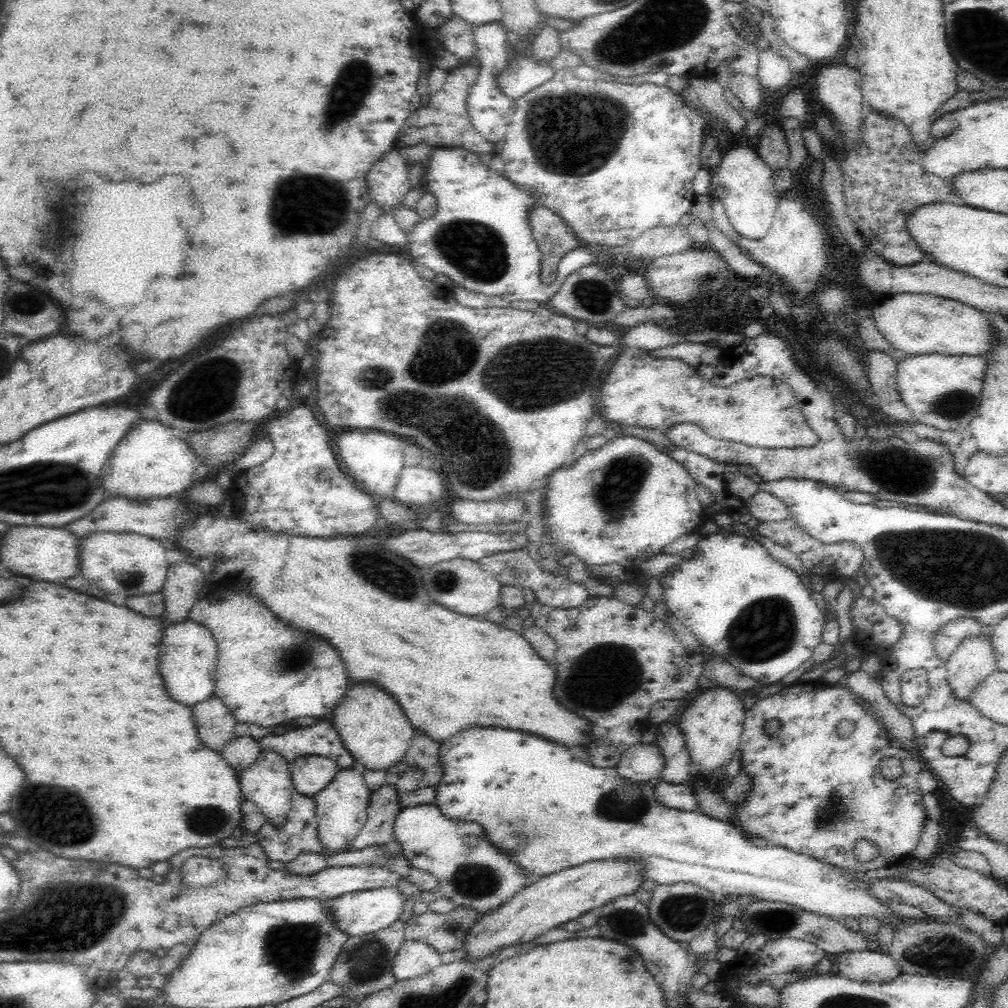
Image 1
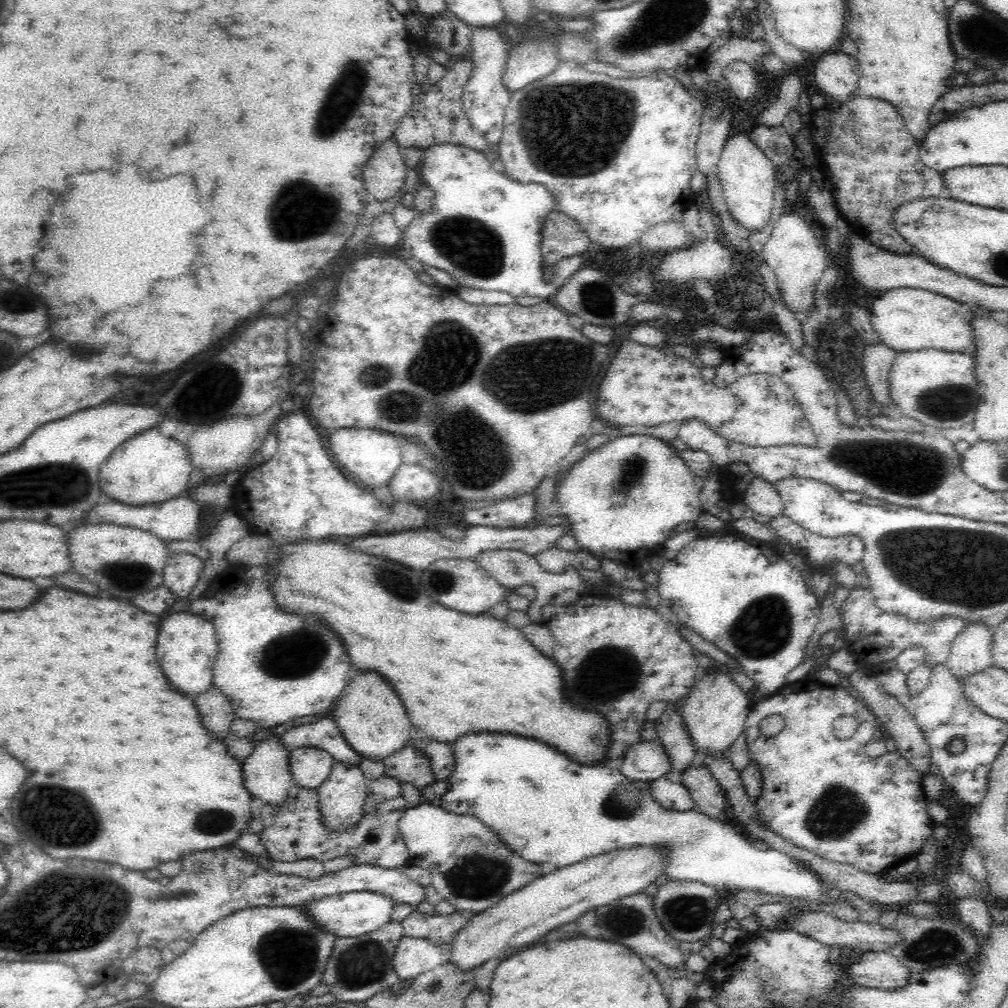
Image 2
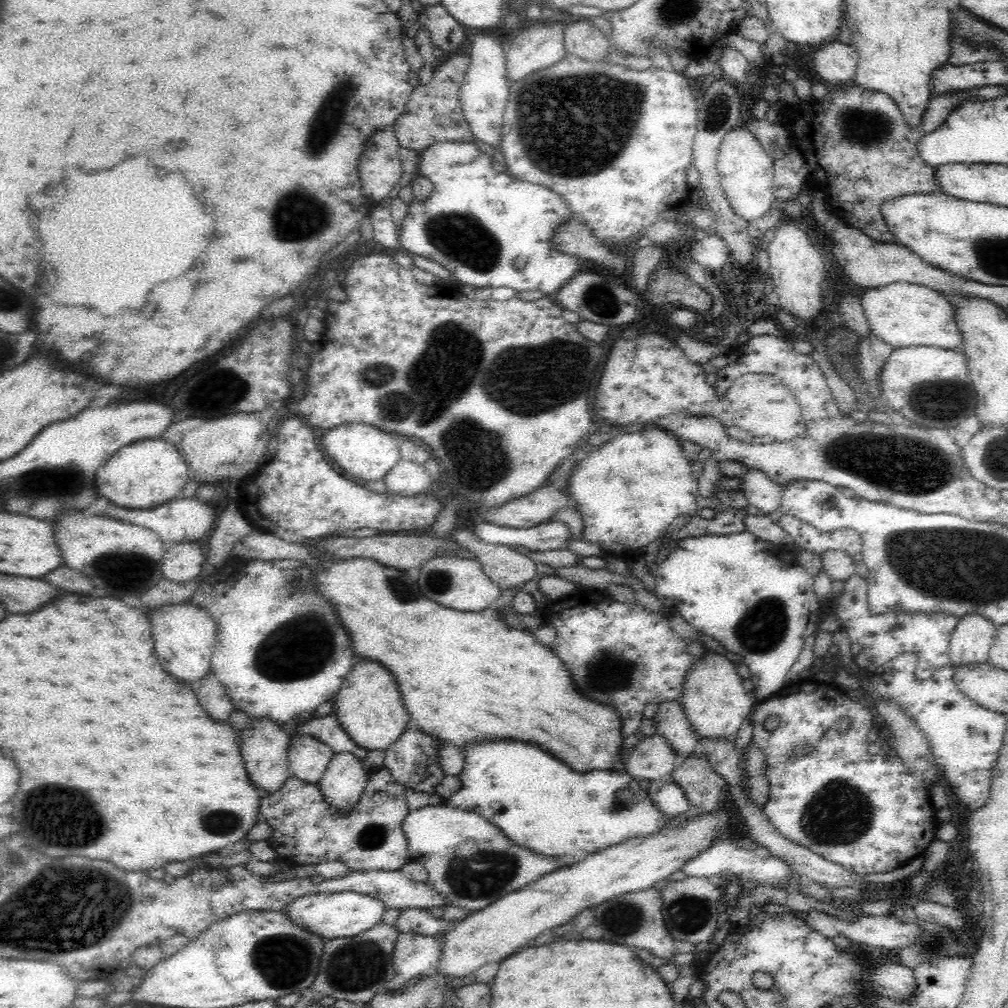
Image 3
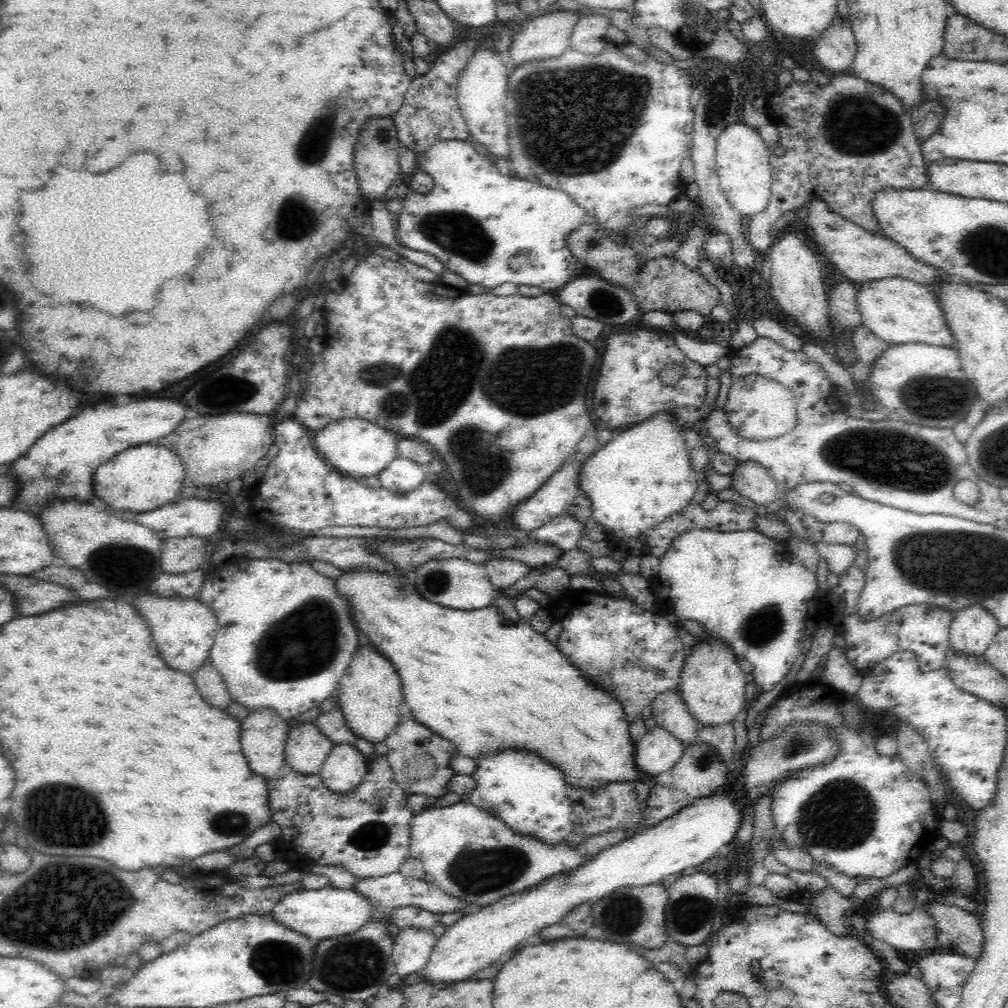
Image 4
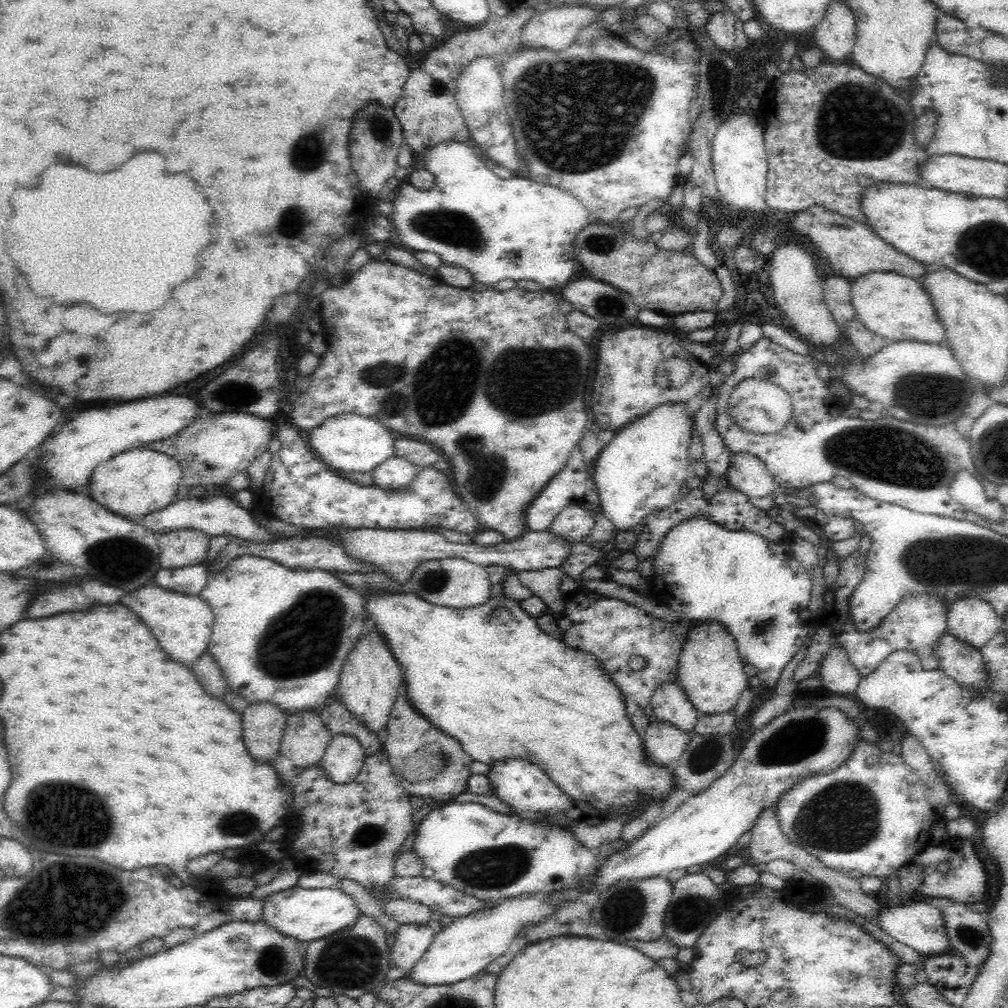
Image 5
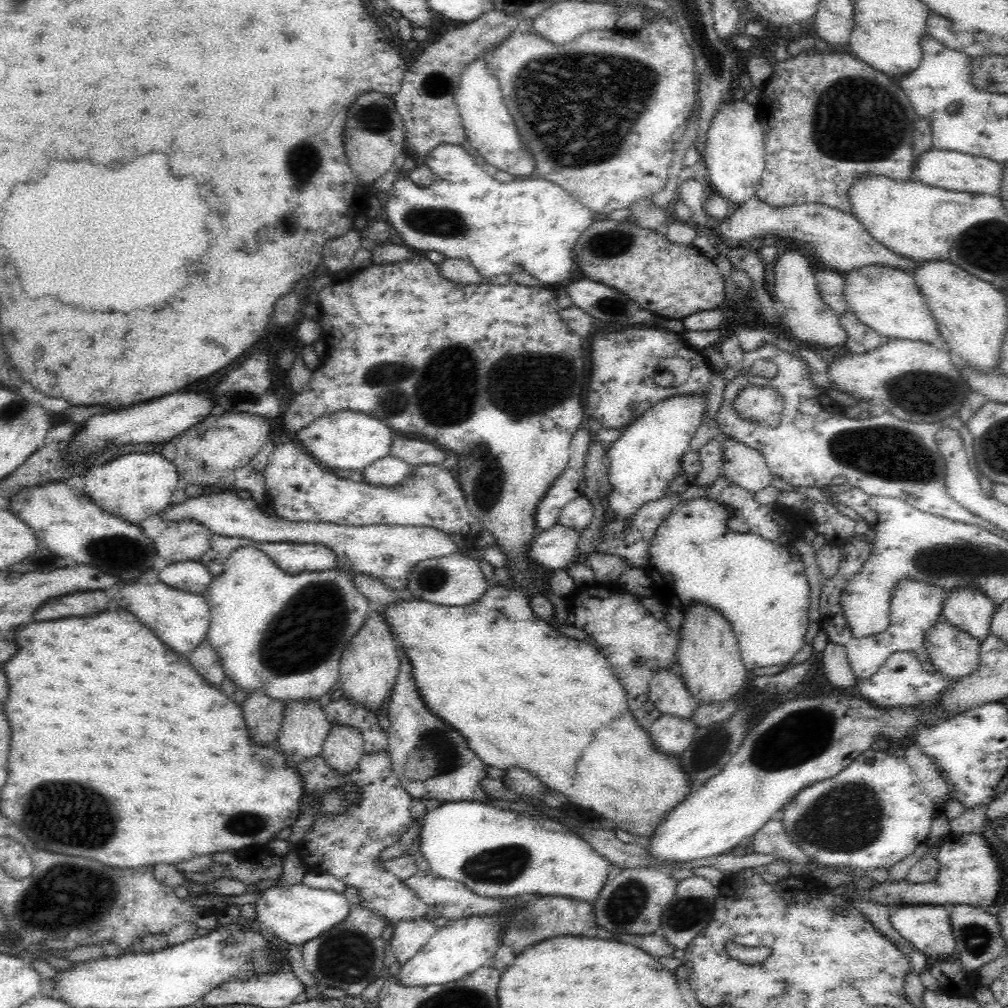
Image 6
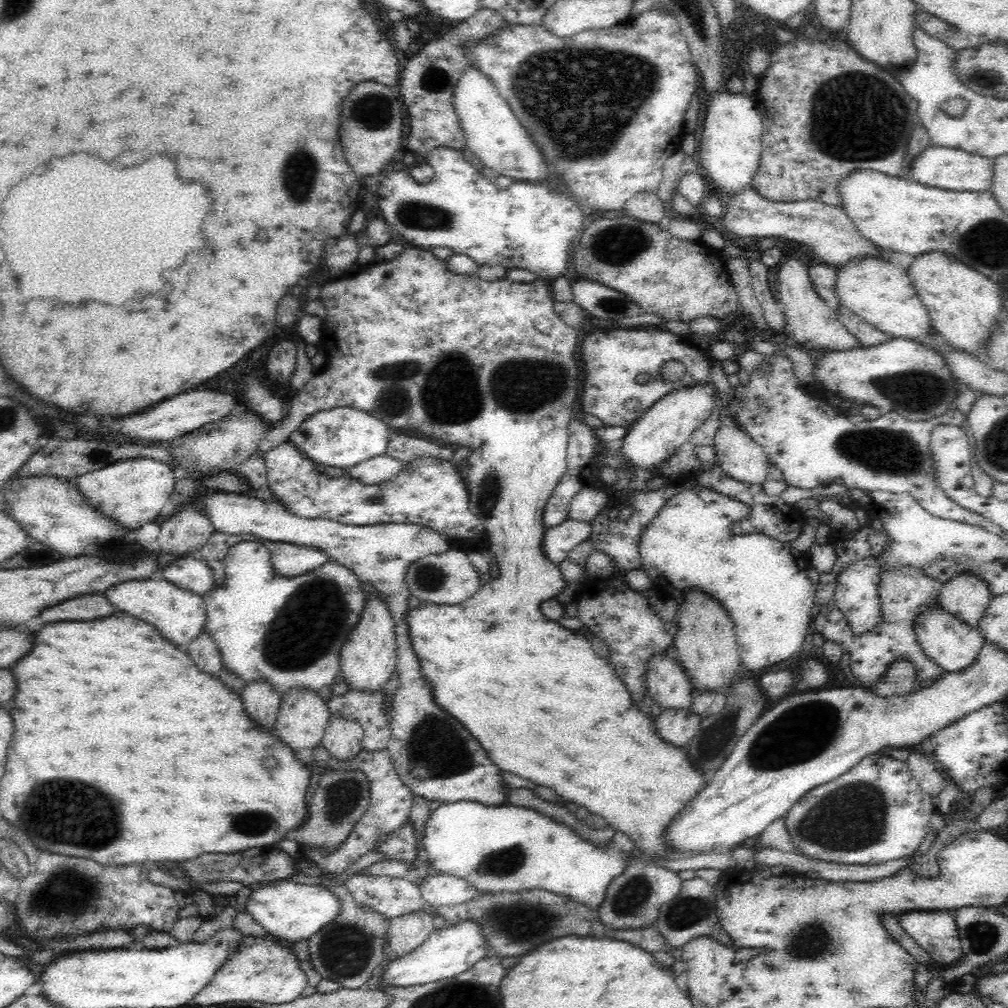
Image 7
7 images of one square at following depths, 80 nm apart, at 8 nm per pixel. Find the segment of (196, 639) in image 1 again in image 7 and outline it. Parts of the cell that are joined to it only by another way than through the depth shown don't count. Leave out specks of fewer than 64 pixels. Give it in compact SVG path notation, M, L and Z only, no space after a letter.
M166 579L130 580L116 584L106 590L106 598L110 604L118 606L122 612L128 612L130 616L136 616L147 624L154 626L158 634L174 644L190 644L200 634L204 633L207 622L207 611L202 597L194 592L183 590L166 581Z

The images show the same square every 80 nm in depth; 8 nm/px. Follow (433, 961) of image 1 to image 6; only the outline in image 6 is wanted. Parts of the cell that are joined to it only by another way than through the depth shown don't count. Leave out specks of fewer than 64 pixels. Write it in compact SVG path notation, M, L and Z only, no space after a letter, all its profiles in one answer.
M424 918L395 922L390 939L396 961L404 964L415 957L437 929L434 922L428 922Z

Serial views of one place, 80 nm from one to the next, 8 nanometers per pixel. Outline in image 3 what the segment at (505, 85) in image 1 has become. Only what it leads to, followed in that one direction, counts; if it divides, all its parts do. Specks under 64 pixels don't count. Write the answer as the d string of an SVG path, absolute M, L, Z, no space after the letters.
M544 20L543 24L534 24L512 36L505 50L509 84L523 81L532 73L562 60L565 55L564 26L566 24Z

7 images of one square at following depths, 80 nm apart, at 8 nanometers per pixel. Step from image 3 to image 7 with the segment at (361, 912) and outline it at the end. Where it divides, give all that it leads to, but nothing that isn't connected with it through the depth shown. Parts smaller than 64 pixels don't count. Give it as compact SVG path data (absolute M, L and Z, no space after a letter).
M274 881L254 889L245 903L245 910L273 936L296 943L310 938L340 914L340 901L328 889L317 885Z

